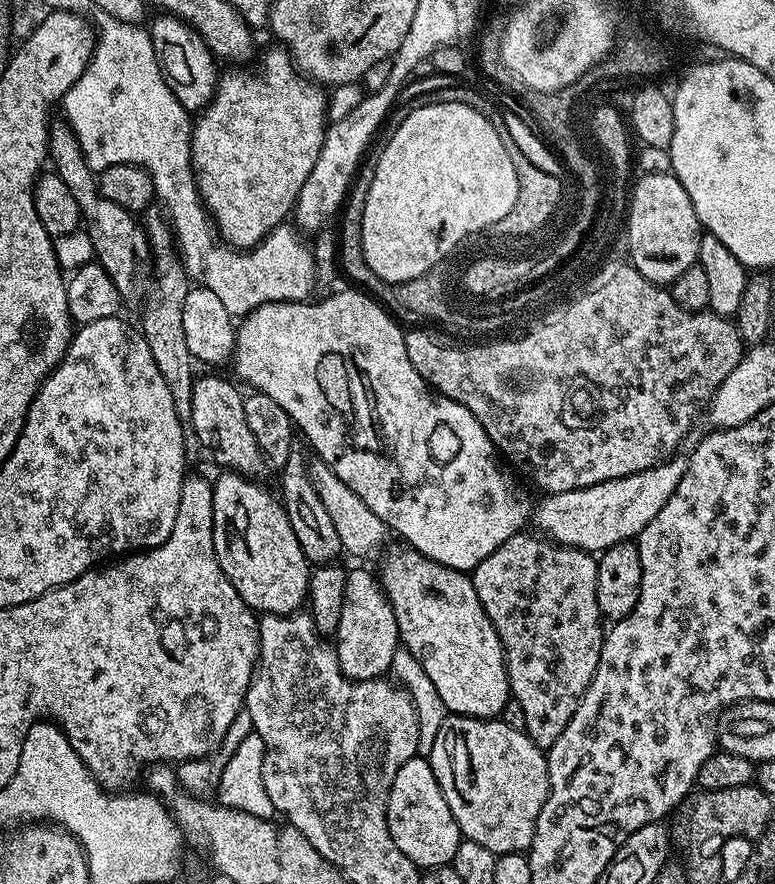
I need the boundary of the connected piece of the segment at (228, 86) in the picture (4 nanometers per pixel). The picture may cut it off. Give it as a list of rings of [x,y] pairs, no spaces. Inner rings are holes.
[[[275,46],[264,57],[261,58],[260,68],[257,72],[240,72],[244,70],[232,70],[219,77],[219,84],[212,100],[203,111],[195,117],[192,125],[192,169],[196,172],[196,185],[200,191],[200,199],[203,200],[205,208],[208,209],[212,223],[216,226],[216,231],[220,234],[220,239],[233,248],[247,250],[255,248],[264,239],[281,227],[293,215],[293,208],[296,206],[296,196],[302,190],[303,183],[306,182],[307,175],[314,167],[314,162],[318,161],[319,151],[322,150],[326,121],[328,120],[328,97],[329,93],[315,80],[309,80],[303,75],[294,63],[293,53],[283,47]]]

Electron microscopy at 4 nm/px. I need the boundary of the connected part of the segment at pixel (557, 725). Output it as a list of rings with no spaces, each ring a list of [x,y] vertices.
[[[517,534],[502,542],[490,558],[482,558],[470,575],[478,602],[482,602],[482,610],[486,610],[504,647],[510,696],[522,706],[526,717],[523,732],[547,750],[562,738],[594,678],[594,670],[598,670],[606,628],[598,610],[597,557],[581,548],[565,548],[540,534],[524,535]]]

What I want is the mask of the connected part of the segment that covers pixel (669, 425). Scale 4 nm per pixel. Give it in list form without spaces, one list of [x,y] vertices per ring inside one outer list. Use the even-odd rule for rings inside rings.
[[[624,262],[621,268],[616,268],[600,285],[589,287],[583,294],[577,295],[572,305],[559,324],[546,328],[530,336],[518,344],[497,345],[495,342],[485,342],[482,345],[471,345],[466,348],[455,348],[452,344],[436,344],[436,340],[428,332],[416,328],[405,331],[406,354],[410,354],[410,362],[427,384],[441,396],[449,396],[454,402],[466,406],[474,418],[486,430],[497,453],[505,461],[509,460],[524,476],[529,476],[545,493],[578,490],[586,486],[594,486],[598,482],[610,482],[614,478],[626,478],[630,474],[638,474],[647,468],[653,468],[661,460],[669,459],[677,451],[676,448],[688,436],[692,423],[701,419],[702,413],[708,407],[708,401],[718,390],[722,382],[726,382],[726,374],[738,366],[738,362],[746,351],[746,345],[740,338],[740,331],[729,317],[720,316],[717,312],[688,312],[674,302],[671,291],[667,287],[650,282],[644,275],[633,268],[631,263]]]

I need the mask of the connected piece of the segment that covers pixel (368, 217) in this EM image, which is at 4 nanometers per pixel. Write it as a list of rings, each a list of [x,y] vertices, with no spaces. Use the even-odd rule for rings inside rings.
[[[445,100],[443,104],[420,104],[413,107],[412,113],[387,137],[388,141],[384,144],[380,156],[375,157],[376,169],[374,170],[374,182],[370,182],[370,194],[366,194],[366,210],[362,214],[362,250],[366,254],[366,262],[378,278],[382,278],[393,286],[399,286],[418,278],[422,274],[433,271],[437,267],[443,256],[448,256],[467,236],[472,236],[475,232],[480,232],[483,228],[499,225],[510,210],[514,210],[514,202],[518,198],[518,174],[514,174],[514,160],[510,154],[506,154],[506,146],[502,146],[502,141],[498,139],[498,134],[494,131],[494,126],[465,104],[450,102]]]

